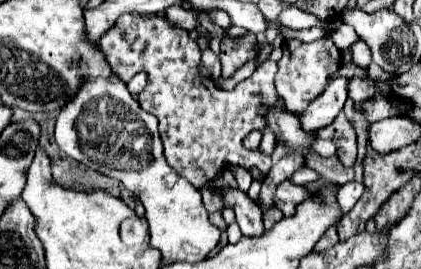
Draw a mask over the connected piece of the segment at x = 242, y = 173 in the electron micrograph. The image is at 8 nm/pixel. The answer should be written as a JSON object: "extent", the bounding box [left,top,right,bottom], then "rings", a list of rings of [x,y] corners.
{"extent":[225,165,253,194],"rings":[[[227,165],[225,169],[229,169],[233,173],[238,183],[238,188],[247,194],[253,180],[250,171],[234,165]]]}

